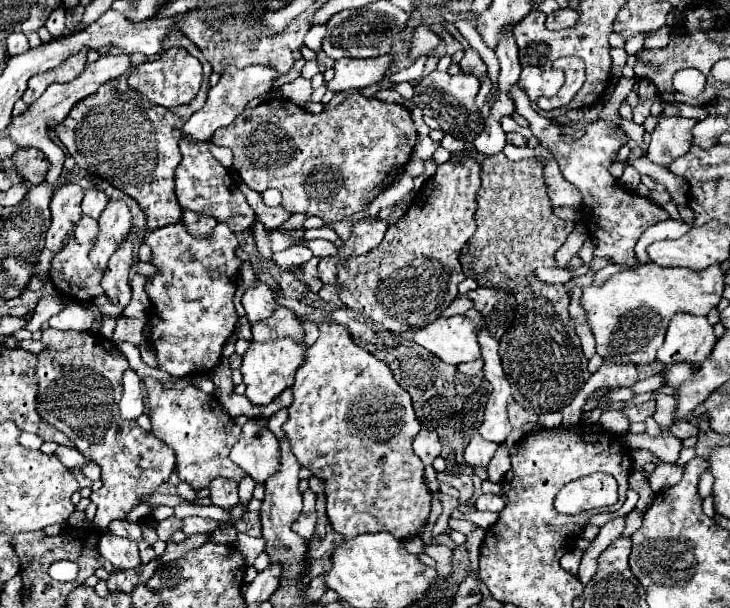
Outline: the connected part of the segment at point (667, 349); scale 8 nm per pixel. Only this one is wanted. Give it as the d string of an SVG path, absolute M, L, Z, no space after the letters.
M678 312L668 324L666 340L658 350L658 360L662 364L700 362L712 352L714 344L714 328L706 318Z

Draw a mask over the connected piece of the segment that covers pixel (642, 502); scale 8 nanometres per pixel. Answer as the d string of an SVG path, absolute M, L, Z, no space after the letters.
M632 468L632 474L630 474L628 482L630 482L630 488L636 490L638 496L640 496L640 498L638 498L638 504L636 504L636 510L638 510L638 512L646 512L648 506L652 504L652 500L654 500L654 492L652 492L652 488L650 488L648 478L646 478L640 470Z

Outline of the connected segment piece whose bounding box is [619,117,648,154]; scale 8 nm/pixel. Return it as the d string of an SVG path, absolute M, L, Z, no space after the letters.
M620 117L619 123L620 127L629 135L632 140L637 141L639 147L643 150L644 154L646 154L648 145L646 145L643 140L643 135L645 132L643 125L638 125L632 120L627 120L622 117Z

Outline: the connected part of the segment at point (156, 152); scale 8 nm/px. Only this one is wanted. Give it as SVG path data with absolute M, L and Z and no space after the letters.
M204 62L204 80L198 96L182 106L164 108L152 104L138 90L128 86L126 72L104 82L94 94L82 98L70 114L52 128L76 164L94 176L104 178L112 186L132 196L148 216L148 228L180 222L182 208L174 194L174 172L182 160L178 142L186 120L204 106L208 98L208 78L212 68Z

